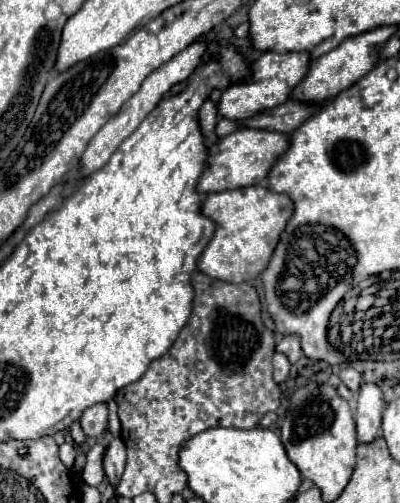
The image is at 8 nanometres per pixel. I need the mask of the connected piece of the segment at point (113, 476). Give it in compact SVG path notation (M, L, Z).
M114 438L106 446L102 466L104 466L104 472L106 472L108 480L110 480L110 484L116 486L122 472L124 472L124 466L126 466L126 448L124 448L124 442L120 438Z

